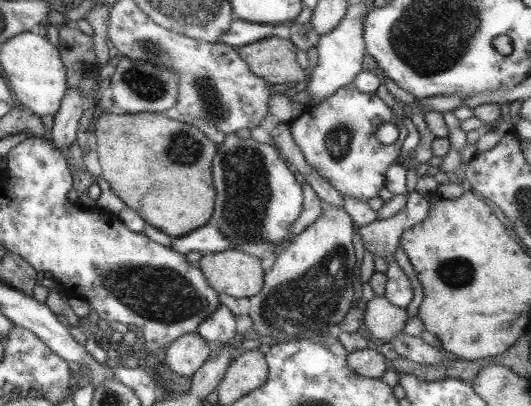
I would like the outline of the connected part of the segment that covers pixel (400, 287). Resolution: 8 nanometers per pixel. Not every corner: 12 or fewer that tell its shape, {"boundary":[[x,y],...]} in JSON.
{"boundary":[[394,254],[385,273],[384,297],[406,310],[413,296],[410,279]]}

